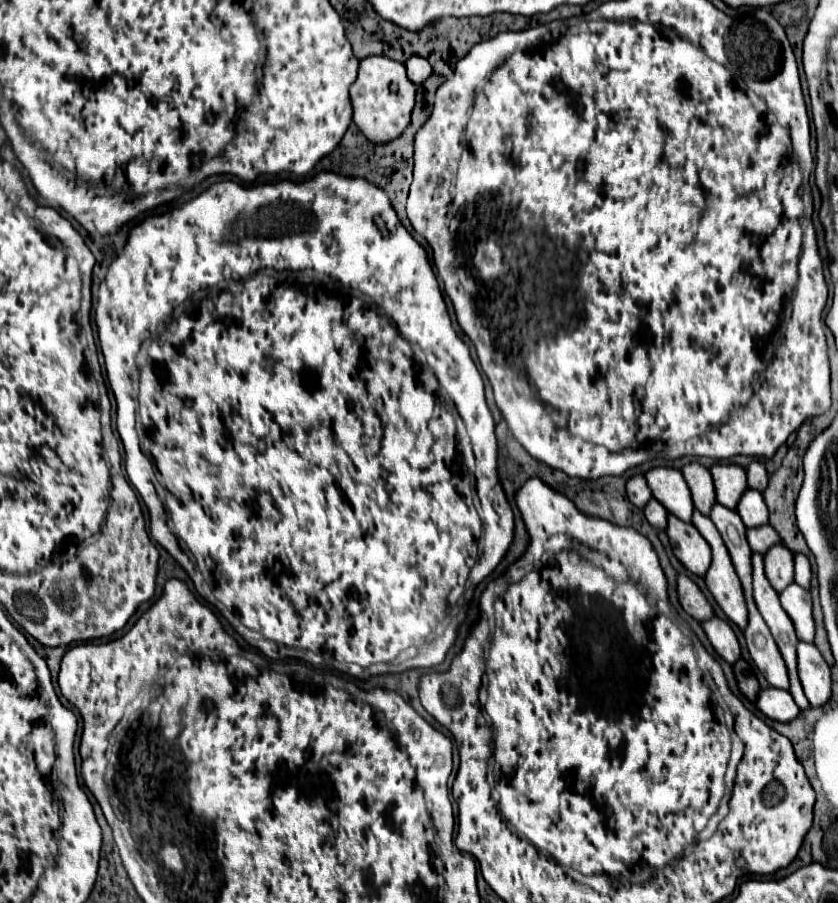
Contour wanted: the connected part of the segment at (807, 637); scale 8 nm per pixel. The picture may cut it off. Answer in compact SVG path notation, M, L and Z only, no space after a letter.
M791 583L787 589L783 589L779 593L779 601L781 601L783 611L793 621L797 637L805 643L813 643L815 623L813 623L813 615L811 615L811 595L809 595L809 591L799 587L797 583Z

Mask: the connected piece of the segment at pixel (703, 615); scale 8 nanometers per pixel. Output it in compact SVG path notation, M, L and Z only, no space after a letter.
M687 575L677 577L677 597L679 597L683 611L687 615L691 615L693 619L707 621L713 617L713 609L711 609L709 601L705 599L701 589L697 589L697 585Z

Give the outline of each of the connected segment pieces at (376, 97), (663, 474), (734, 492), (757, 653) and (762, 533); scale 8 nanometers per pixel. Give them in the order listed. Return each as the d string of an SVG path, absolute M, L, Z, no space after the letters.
M373 55L359 61L359 71L353 87L349 89L353 107L353 123L365 137L375 143L397 139L411 123L411 109L415 105L415 85L405 73L405 65L381 55Z
M655 467L645 473L651 495L675 517L689 523L693 515L693 501L683 475L675 469Z
M713 465L711 467L713 483L715 483L715 499L723 507L735 509L737 499L747 489L747 477L745 469L739 465Z
M747 609L749 611L749 625L743 631L747 651L753 659L753 665L765 675L771 687L779 689L789 689L789 679L787 679L787 669L783 663L783 657L769 633L769 627L761 619L757 609Z
M761 525L761 527L755 527L755 529L747 529L747 541L749 541L749 547L753 549L753 553L765 553L773 545L781 543L777 531L771 525Z

